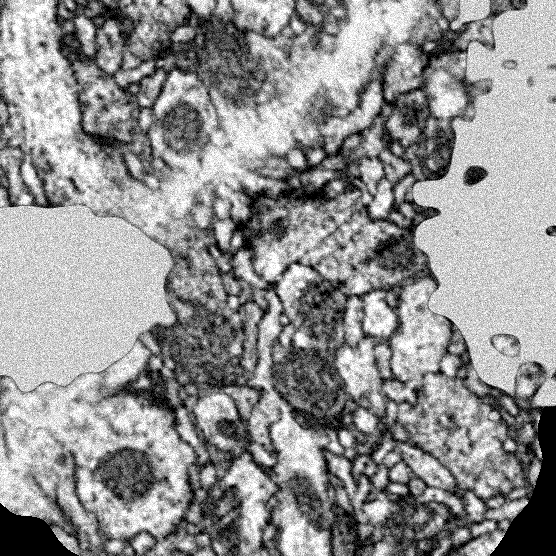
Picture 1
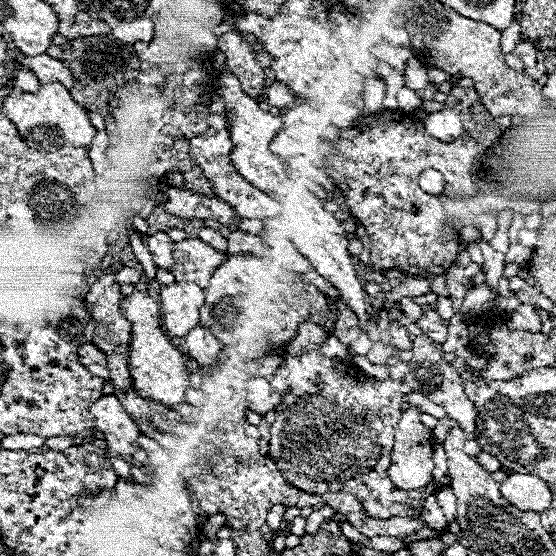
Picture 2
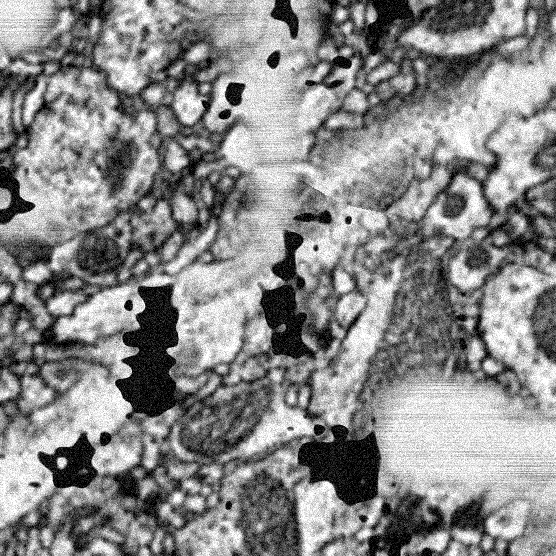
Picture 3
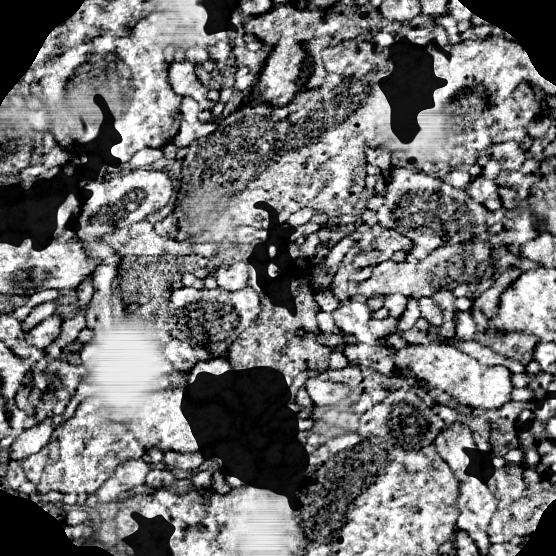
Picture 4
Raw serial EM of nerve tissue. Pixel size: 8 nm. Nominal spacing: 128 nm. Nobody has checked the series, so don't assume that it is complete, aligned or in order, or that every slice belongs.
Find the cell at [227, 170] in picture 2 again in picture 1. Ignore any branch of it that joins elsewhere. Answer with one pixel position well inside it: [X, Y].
[303, 513]

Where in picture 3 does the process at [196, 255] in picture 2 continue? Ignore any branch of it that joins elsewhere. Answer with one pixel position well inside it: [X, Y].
[314, 104]

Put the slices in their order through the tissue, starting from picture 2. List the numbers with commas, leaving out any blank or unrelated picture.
2, 1, 4, 3

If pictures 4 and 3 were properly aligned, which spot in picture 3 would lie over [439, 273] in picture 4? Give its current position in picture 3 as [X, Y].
[182, 377]

